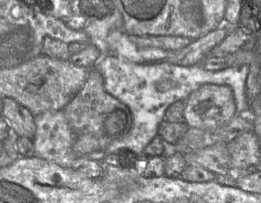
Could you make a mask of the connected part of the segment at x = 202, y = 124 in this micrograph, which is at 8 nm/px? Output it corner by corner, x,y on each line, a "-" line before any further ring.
204,84
186,99
183,120
191,128
216,130
227,125
236,114
231,87

